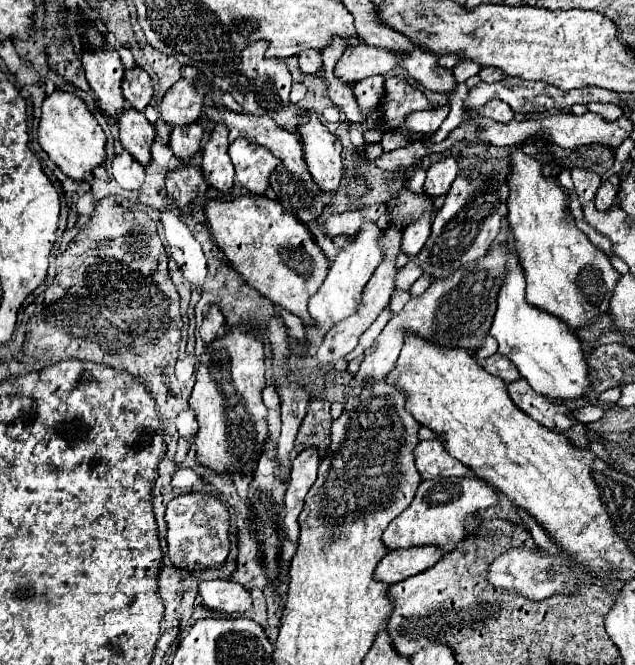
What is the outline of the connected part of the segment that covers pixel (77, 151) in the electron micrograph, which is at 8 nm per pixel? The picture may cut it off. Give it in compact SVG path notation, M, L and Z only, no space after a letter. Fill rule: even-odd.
M55 89L43 101L43 115L39 121L39 145L49 155L51 161L71 179L83 181L105 161L105 133L93 113L87 109L85 101L73 93Z

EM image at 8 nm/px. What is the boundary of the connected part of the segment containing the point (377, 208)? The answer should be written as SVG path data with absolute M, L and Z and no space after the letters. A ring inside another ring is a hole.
M373 205L373 207L365 207L365 209L345 211L345 213L341 213L341 215L333 215L333 217L325 223L325 231L327 231L327 235L331 235L331 237L337 237L337 235L355 237L365 221L377 223L379 217L381 217L385 211L387 211L387 205Z

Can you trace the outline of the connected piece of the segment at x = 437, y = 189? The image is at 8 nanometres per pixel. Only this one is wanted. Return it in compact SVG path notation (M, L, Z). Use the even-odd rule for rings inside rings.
M443 157L441 161L433 163L427 169L427 179L425 179L425 193L431 197L445 195L451 189L451 183L455 181L459 173L459 165L453 157Z

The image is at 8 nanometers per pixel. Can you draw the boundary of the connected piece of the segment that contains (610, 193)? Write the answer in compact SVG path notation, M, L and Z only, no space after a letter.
M609 179L605 181L599 191L597 191L597 197L595 197L595 205L599 211L607 211L615 205L615 197L617 197L617 179Z

